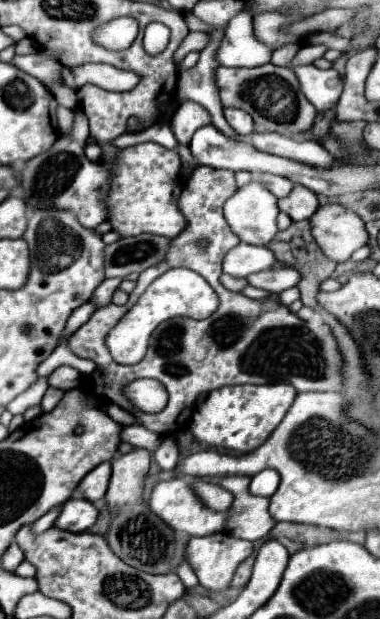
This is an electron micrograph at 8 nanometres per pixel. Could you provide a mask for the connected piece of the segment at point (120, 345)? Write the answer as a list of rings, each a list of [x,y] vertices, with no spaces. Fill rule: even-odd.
[[[171,269],[159,279],[155,279],[151,287],[133,305],[133,309],[119,321],[119,325],[111,329],[111,333],[107,335],[107,347],[111,349],[113,359],[121,361],[123,365],[135,365],[145,357],[147,341],[159,323],[173,317],[207,319],[217,309],[217,303],[219,303],[217,293],[209,287],[209,283],[201,275],[189,269]]]

